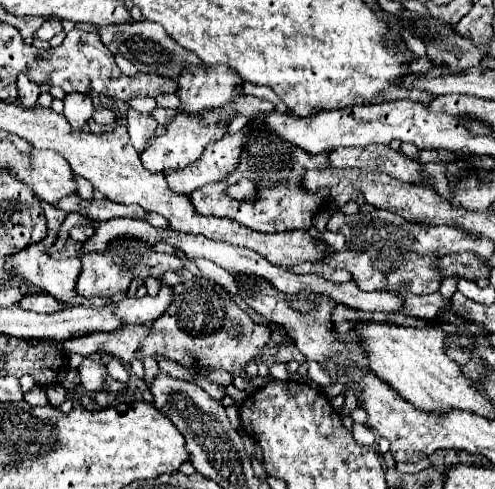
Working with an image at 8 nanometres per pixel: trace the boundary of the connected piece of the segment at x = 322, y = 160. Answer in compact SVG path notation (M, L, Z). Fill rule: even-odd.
M252 116L248 120L252 136L250 136L250 142L242 150L238 168L224 180L210 182L210 184L194 190L194 194L190 194L190 200L192 200L194 208L198 210L198 214L226 216L256 232L282 232L282 230L296 230L296 228L310 230L310 226L312 226L310 218L314 218L314 214L320 210L328 192L326 190L308 192L302 186L302 178L304 178L306 170L326 168L330 152L308 154L306 150L302 150L290 142L284 142L276 134L262 130L262 120L264 120L264 116ZM242 178L250 178L252 184L256 186L256 198L252 202L238 202L234 198L228 198L228 194L226 194L228 186L232 186L234 182L240 182Z

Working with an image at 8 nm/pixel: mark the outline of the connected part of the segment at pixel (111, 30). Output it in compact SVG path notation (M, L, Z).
M142 20L142 22L128 22L128 24L114 24L114 26L104 26L98 28L100 30L100 38L104 42L104 46L112 52L112 54L122 54L124 58L128 58L140 72L148 72L148 74L158 74L158 76L168 76L168 78L178 78L178 74L184 70L184 64L196 64L196 66L204 66L200 62L200 58L194 52L184 50L182 46L178 46L164 30L162 26Z

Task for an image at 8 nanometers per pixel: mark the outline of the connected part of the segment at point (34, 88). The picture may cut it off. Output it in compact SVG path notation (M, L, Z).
M18 76L18 92L20 92L18 100L20 100L20 104L26 106L26 108L32 108L32 106L36 104L38 96L40 96L38 84L30 82L26 76Z

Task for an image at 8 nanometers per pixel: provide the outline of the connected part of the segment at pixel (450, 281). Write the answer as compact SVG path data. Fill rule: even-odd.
M450 276L442 280L439 292L444 296L444 298L451 299L452 296L457 291L457 280L458 276Z

